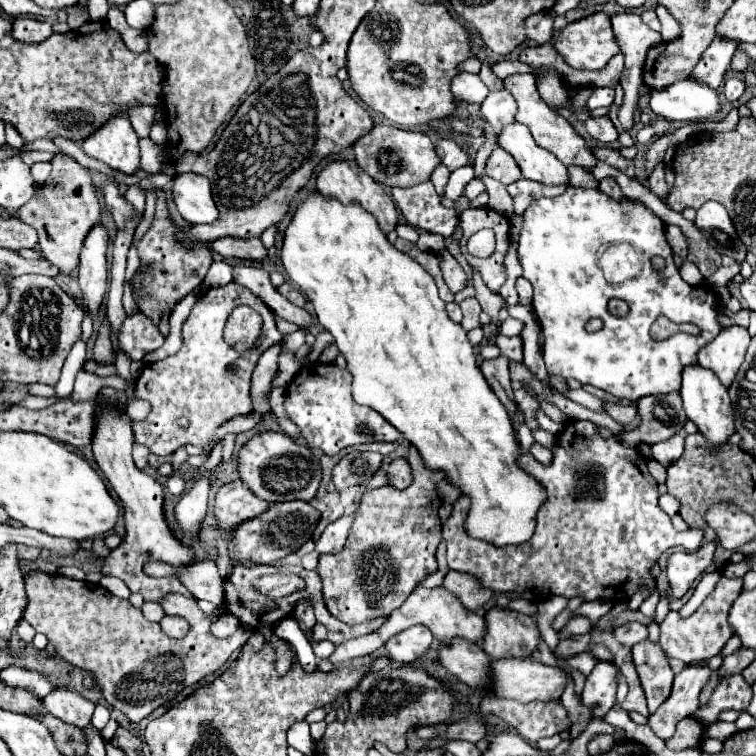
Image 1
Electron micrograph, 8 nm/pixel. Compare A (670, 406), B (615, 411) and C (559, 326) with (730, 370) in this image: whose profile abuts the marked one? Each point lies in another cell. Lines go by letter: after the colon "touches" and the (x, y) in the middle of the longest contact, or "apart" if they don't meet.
A: apart
B: apart
C: touches (705, 345)

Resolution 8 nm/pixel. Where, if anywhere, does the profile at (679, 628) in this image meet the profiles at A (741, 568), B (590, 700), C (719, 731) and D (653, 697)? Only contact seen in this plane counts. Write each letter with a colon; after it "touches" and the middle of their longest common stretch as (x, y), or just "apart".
A: touches (731, 578)
B: apart
C: apart
D: touches (663, 650)

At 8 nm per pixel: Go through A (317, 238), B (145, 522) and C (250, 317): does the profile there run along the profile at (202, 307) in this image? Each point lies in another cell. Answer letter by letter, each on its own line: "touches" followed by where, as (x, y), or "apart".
A: apart
B: touches (131, 431)
C: touches (227, 321)

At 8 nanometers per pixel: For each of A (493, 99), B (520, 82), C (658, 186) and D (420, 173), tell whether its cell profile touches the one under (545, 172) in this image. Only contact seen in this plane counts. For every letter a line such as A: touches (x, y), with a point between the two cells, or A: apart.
A: touches (503, 129)
B: touches (538, 144)
C: apart
D: apart

